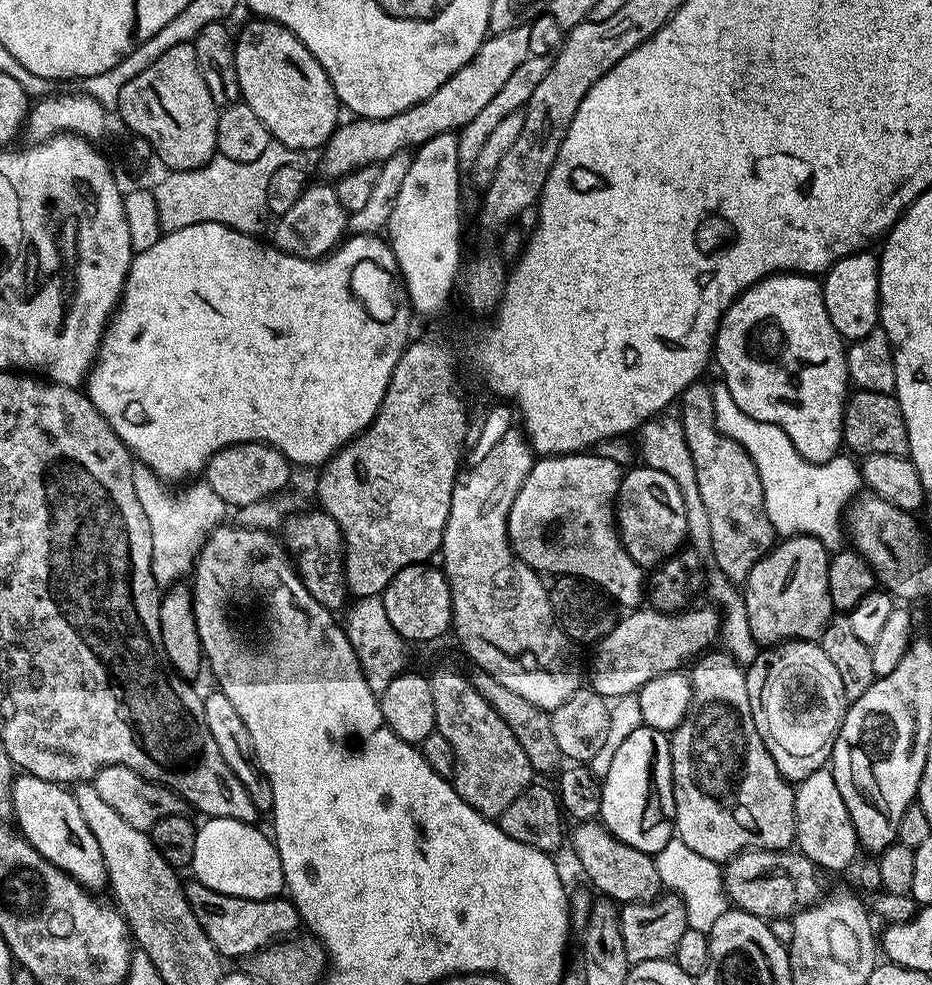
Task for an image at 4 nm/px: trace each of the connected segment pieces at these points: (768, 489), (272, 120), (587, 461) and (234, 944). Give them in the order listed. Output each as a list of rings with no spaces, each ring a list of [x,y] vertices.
[[[720,382],[712,388],[716,429],[726,438],[734,438],[754,458],[758,478],[762,478],[766,514],[772,523],[773,533],[781,537],[813,536],[824,543],[829,553],[841,551],[846,544],[846,509],[862,488],[862,468],[851,460],[851,455],[837,454],[825,464],[803,460],[794,450],[794,442],[778,426],[758,422],[750,414],[742,414],[730,398],[730,390]]]
[[[252,18],[249,21],[234,40],[236,69],[243,103],[248,104],[250,110],[254,110],[258,118],[262,118],[262,122],[266,122],[268,133],[272,135],[275,143],[297,150],[323,149],[342,120],[342,105],[326,70],[322,70],[318,58],[314,58],[314,54],[306,50],[303,42],[289,28],[263,18]]]
[[[573,454],[570,456],[545,456],[543,458],[537,459],[535,463],[532,465],[532,469],[530,470],[530,474],[526,477],[526,479],[522,482],[522,486],[518,490],[518,494],[514,498],[514,506],[510,506],[510,518],[508,519],[508,541],[512,544],[512,549],[516,552],[516,556],[522,562],[526,562],[531,568],[534,569],[535,572],[541,574],[547,574],[547,572],[553,572],[551,575],[553,577],[559,578],[562,576],[574,576],[579,578],[581,581],[587,582],[589,585],[595,586],[599,591],[607,594],[617,605],[621,604],[622,609],[624,610],[633,610],[638,609],[645,603],[646,600],[646,572],[645,569],[640,568],[638,566],[638,562],[634,562],[634,558],[630,558],[630,554],[626,554],[626,550],[622,546],[622,542],[620,541],[620,529],[616,526],[616,495],[620,492],[620,477],[622,475],[621,465],[615,464],[613,460],[609,456],[605,456],[603,454],[597,454],[597,456],[588,456],[592,454]]]
[[[192,878],[189,881],[184,884],[186,902],[190,902],[190,910],[194,910],[194,918],[198,918],[206,938],[210,938],[210,942],[221,957],[247,958],[252,953],[267,948],[273,942],[291,937],[297,931],[295,928],[301,927],[300,911],[291,899],[257,898],[252,894],[231,896],[225,892],[210,890],[210,886],[206,886],[198,879]]]

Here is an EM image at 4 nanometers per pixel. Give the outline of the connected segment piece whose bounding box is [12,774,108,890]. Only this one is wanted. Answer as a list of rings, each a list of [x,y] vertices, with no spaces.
[[[17,775],[12,782],[12,815],[19,835],[31,848],[38,850],[42,858],[73,876],[86,889],[103,889],[107,885],[108,871],[102,858],[102,846],[98,846],[98,838],[90,834],[90,826],[86,826],[86,818],[82,818],[82,810],[78,810],[75,795],[65,785],[37,776]]]

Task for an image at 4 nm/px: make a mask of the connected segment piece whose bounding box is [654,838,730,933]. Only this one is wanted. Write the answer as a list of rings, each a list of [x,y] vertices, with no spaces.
[[[673,838],[662,846],[660,852],[654,856],[660,875],[660,883],[669,893],[679,896],[680,901],[686,906],[688,927],[707,933],[722,918],[722,914],[729,911],[730,901],[728,893],[724,890],[724,877],[722,868],[717,861],[702,858],[702,854],[690,850],[686,842]]]

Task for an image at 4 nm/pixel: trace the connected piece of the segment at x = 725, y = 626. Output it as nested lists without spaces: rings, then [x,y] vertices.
[[[668,414],[653,416],[639,429],[640,448],[638,444],[638,456],[644,459],[641,461],[647,467],[662,470],[662,474],[670,474],[670,478],[674,478],[674,482],[678,482],[678,490],[682,490],[682,502],[686,502],[687,543],[700,557],[700,563],[706,573],[706,592],[708,588],[709,594],[714,598],[712,600],[715,601],[722,613],[719,643],[722,645],[723,651],[731,655],[737,663],[747,666],[754,662],[754,658],[762,651],[762,648],[761,645],[756,643],[754,634],[750,630],[750,614],[746,610],[743,591],[733,581],[728,580],[726,574],[722,574],[722,570],[714,562],[712,543],[710,542],[710,518],[706,515],[706,505],[702,503],[702,494],[698,491],[694,458],[690,458],[690,448],[686,446],[684,428],[675,415],[666,415]]]

